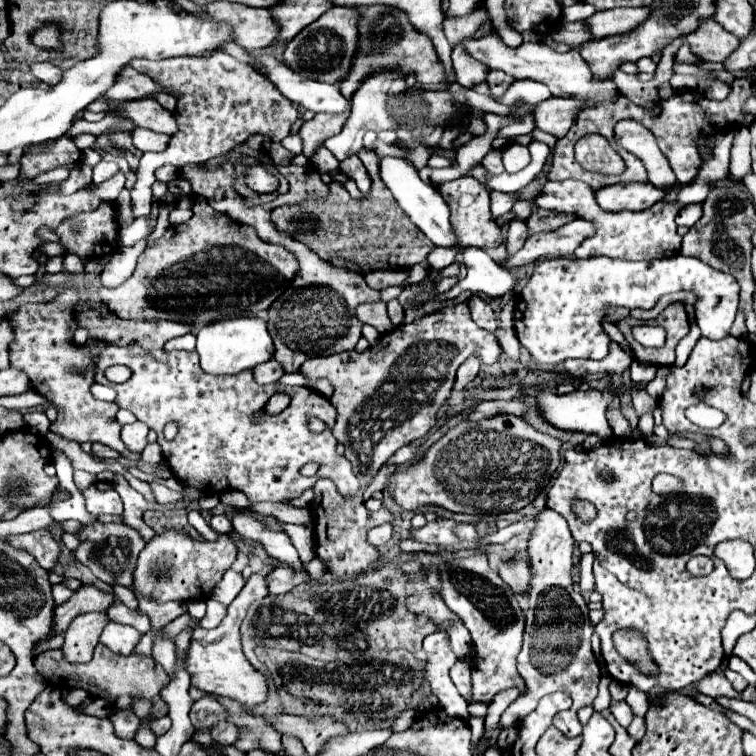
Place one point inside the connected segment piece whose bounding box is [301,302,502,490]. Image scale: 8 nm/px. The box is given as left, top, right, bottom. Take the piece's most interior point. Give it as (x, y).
(385, 397)

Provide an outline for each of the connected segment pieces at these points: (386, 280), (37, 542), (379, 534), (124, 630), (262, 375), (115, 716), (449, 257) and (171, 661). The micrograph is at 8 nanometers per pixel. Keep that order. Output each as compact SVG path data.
M375 270L365 276L371 288L389 288L389 286L405 286L409 278L409 270Z
M37 530L37 532L29 532L29 534L7 536L7 542L19 542L19 546L29 550L37 558L41 568L45 568L47 572L53 572L55 566L59 564L61 546L49 530Z
M381 524L381 526L373 528L373 530L369 530L367 540L369 540L373 546L381 548L381 546L385 546L385 544L391 540L391 534L393 534L391 524Z
M109 620L101 632L101 644L105 644L115 654L131 654L137 640L141 638L141 632L137 632L131 626L119 624L115 620Z
M267 360L253 368L253 378L257 384L275 384L283 376L283 368L277 360Z
M115 710L109 714L109 718L115 726L117 736L121 736L121 738L133 738L135 730L142 724L137 716L133 716L131 710Z
M435 246L433 252L429 252L427 256L427 262L431 268L439 270L439 268L445 268L447 264L451 264L457 256L457 248L441 248L441 246Z
M167 638L167 640L157 640L155 646L153 646L153 654L151 654L170 677L173 676L174 665L177 662L177 654L175 654L175 648L173 648L173 640Z

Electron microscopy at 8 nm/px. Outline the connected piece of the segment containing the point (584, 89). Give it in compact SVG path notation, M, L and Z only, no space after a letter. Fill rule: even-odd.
M495 32L481 36L481 38L463 38L461 46L465 48L465 52L469 52L475 60L483 62L487 68L497 68L503 70L505 74L513 76L513 78L531 78L537 80L545 86L549 86L553 96L561 96L561 98L577 98L577 100L613 100L619 92L617 86L613 84L613 80L605 80L605 82L591 82L591 70L587 66L587 62L581 58L581 54L577 50L569 50L565 54L555 52L551 46L543 44L543 42L523 42L517 48L507 46Z

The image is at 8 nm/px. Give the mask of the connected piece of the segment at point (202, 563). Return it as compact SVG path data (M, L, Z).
M189 532L155 534L137 558L133 570L133 594L151 598L155 604L171 600L185 604L193 600L207 600L211 590L223 578L223 548L229 548L229 542L233 542L229 534L219 534L215 542L195 540Z

